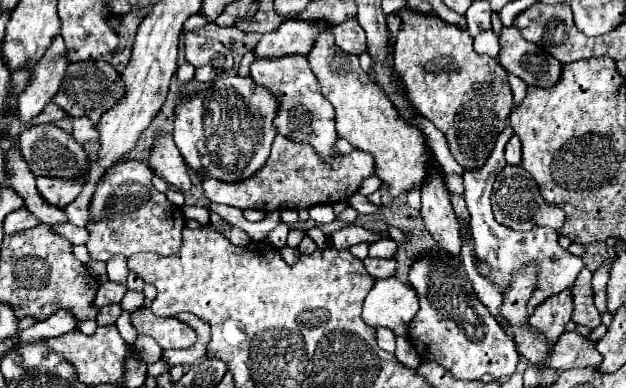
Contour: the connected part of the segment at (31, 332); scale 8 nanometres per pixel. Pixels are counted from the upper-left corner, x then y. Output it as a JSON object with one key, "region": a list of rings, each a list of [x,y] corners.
{"region":[[[58,311],[56,315],[52,315],[52,319],[40,321],[34,327],[22,331],[24,339],[46,339],[46,337],[58,337],[64,335],[68,331],[74,331],[76,327],[76,319],[72,319],[72,315],[68,315],[68,311]]]}

